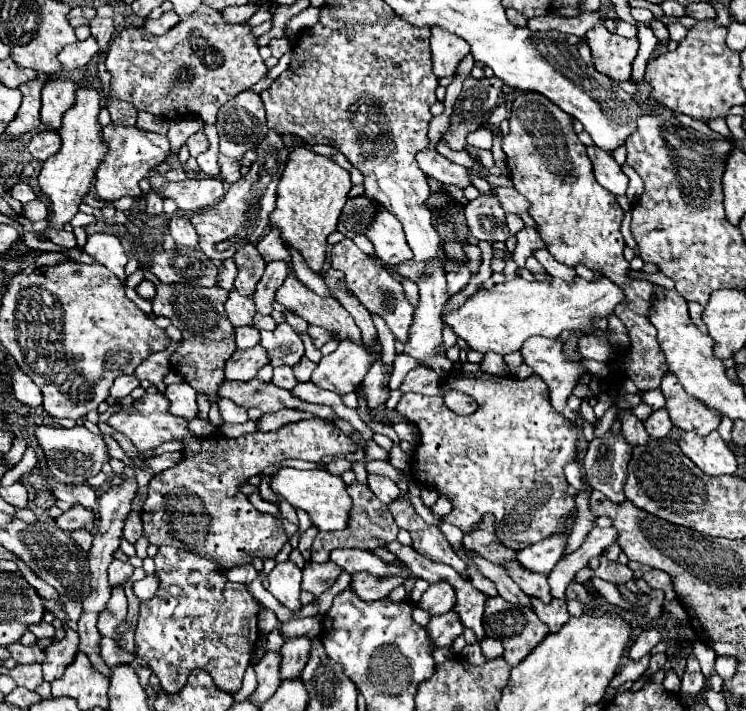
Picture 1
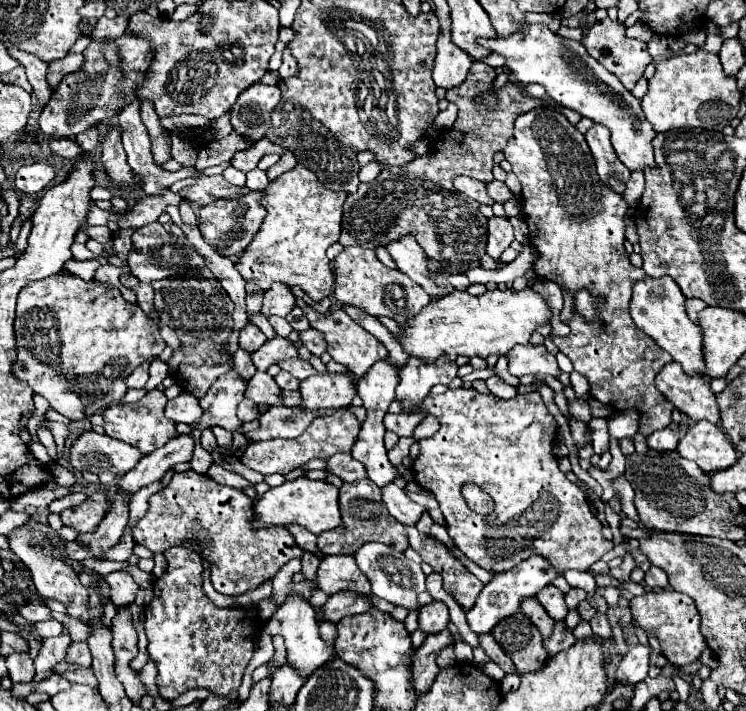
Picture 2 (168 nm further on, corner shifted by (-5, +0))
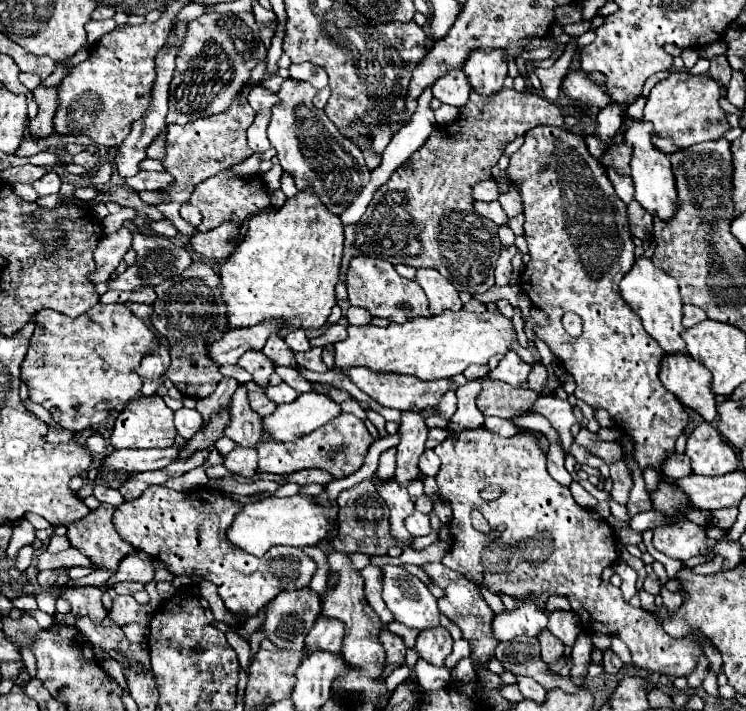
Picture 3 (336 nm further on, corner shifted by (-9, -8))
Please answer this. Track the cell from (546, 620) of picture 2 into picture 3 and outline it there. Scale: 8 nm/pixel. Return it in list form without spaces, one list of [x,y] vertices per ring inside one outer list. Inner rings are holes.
[[[544,630],[544,632],[538,636],[538,640],[540,640],[540,646],[542,646],[542,660],[544,660],[546,664],[556,662],[558,658],[564,656],[564,646],[562,646],[562,642],[558,642],[558,638],[554,638],[548,630]]]

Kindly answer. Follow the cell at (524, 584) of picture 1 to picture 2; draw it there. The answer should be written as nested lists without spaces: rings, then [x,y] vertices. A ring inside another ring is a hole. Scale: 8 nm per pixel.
[[[554,584],[544,586],[542,590],[538,590],[536,598],[546,608],[546,612],[552,616],[552,620],[564,620],[566,618],[568,606],[564,602],[564,594]]]

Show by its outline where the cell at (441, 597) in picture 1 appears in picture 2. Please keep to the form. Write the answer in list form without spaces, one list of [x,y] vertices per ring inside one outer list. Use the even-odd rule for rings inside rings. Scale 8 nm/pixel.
[[[438,600],[422,606],[418,622],[426,634],[434,634],[434,632],[444,630],[448,626],[448,606]]]

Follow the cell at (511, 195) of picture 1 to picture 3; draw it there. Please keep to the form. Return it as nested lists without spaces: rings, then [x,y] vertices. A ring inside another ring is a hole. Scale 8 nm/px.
[[[484,180],[472,186],[472,198],[482,200],[482,202],[492,202],[498,200],[498,186],[494,180]]]

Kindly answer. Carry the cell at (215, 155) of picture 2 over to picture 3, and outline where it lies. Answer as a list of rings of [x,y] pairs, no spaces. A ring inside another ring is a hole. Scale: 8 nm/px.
[[[260,110],[248,130],[248,142],[254,152],[266,152],[270,148],[270,142],[266,136],[268,122],[270,122],[270,110]]]

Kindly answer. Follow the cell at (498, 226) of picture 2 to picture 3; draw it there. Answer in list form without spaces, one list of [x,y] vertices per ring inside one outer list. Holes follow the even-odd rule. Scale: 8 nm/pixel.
[[[512,246],[510,250],[502,250],[498,264],[496,264],[496,286],[506,286],[510,282],[512,276],[512,256],[516,254],[516,246]]]

